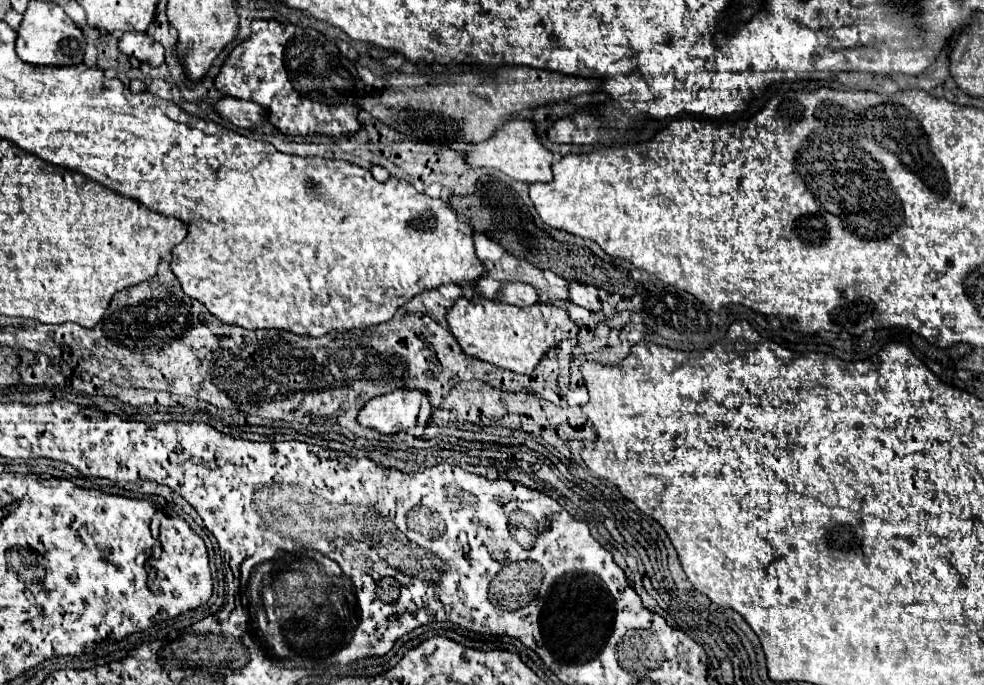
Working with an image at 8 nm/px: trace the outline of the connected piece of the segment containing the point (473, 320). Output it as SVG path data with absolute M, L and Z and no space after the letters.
M461 296L447 312L447 322L465 354L519 374L533 372L537 362L551 346L559 344L565 338L575 338L579 332L579 326L569 318L569 312L565 308L545 302L519 308L485 300L481 296Z

